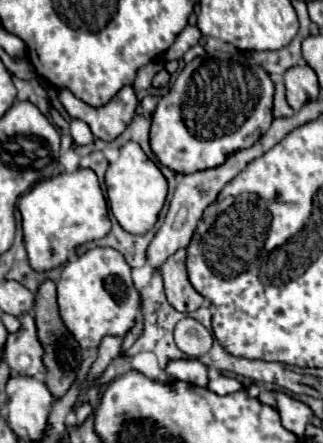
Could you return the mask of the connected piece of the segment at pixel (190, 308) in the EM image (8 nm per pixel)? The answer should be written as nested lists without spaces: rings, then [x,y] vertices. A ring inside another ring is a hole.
[[[178,250],[168,262],[160,268],[160,274],[164,278],[164,290],[168,302],[184,314],[194,312],[202,306],[204,298],[192,288],[186,276],[186,250]]]

